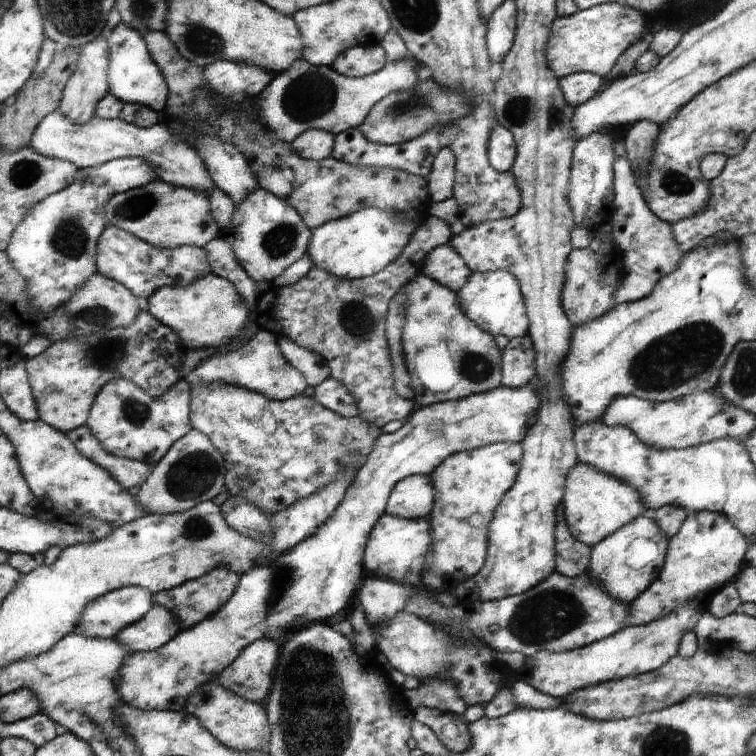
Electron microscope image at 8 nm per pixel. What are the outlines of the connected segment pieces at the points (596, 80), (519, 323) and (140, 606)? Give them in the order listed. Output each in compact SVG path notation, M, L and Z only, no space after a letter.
M592 72L574 73L560 79L564 97L574 109L598 94L604 85L605 79Z
M495 270L475 272L469 282L457 293L460 308L467 313L481 329L492 336L505 336L509 340L524 336L530 330L530 318L527 316L526 298L523 296L519 281L511 272Z
M127 586L110 591L104 596L94 600L80 616L78 634L88 638L100 638L108 640L116 637L120 631L142 619L153 607L153 594L146 588L139 586Z

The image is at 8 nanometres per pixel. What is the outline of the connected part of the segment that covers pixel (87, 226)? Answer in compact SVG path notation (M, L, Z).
M144 158L112 159L102 166L79 169L75 182L47 196L32 214L16 228L8 254L12 264L28 278L34 294L32 304L46 316L54 316L58 306L70 300L98 270L98 240L107 228L104 208L115 195L143 187L158 179Z

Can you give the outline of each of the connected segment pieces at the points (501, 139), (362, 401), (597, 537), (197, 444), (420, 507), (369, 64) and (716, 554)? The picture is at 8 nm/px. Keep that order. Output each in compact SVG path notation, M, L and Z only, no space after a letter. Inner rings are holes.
M500 124L492 125L491 139L488 140L488 160L498 172L508 172L518 158L518 145L513 134Z
M429 216L422 220L418 228L412 232L412 236L410 236L410 240L408 240L403 252L400 252L399 258L384 268L383 271L366 278L350 280L349 278L336 278L321 266L313 266L306 276L303 276L292 286L267 288L262 293L262 296L258 298L256 308L250 309L250 312L256 314L256 324L260 324L262 329L270 330L278 338L286 336L302 346L302 348L308 348L308 350L312 350L312 352L316 352L316 354L326 358L330 367L330 378L340 380L348 388L348 392L352 393L352 396L356 399L358 416L362 420L368 420L370 424L378 426L380 429L394 420L402 422L402 420L410 418L415 402L408 400L408 398L402 398L402 396L398 396L394 392L394 368L392 362L390 362L390 350L388 350L388 342L386 340L388 306L400 288L406 286L412 278L420 274L421 262L424 260L424 256L437 246L448 244L452 236L449 223L438 217ZM326 306L328 306L330 315L322 324L322 320L318 320L316 314Z
M582 462L576 464L574 470L567 476L562 504L566 514L566 523L569 524L572 536L591 548L626 524L638 519L639 516L652 518L655 513L653 509L644 506L644 500L634 486Z
M191 429L182 439L176 440L171 450L159 460L153 463L151 475L141 486L136 498L144 510L144 516L148 514L180 514L181 512L194 508L204 501L211 501L217 494L224 491L224 480L226 478L226 463L222 453L214 448L210 438L196 429Z
M410 475L391 492L386 514L418 520L429 518L435 506L435 486L431 475Z
M362 45L348 48L340 55L331 67L340 75L363 77L382 70L387 63L383 45L364 47Z
M707 510L688 512L686 522L678 534L670 539L666 566L659 580L627 606L627 620L624 624L626 627L650 624L675 612L680 606L686 606L701 593L723 586L740 572L744 554L746 538L734 524L730 524L727 516Z

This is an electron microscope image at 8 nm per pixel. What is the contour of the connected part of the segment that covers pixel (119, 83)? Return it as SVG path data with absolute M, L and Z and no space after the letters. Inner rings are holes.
M118 24L116 28L104 28L104 38L108 43L108 86L110 94L124 100L124 103L138 103L163 115L168 100L168 87L160 67L154 62L143 35L132 30L126 24Z

